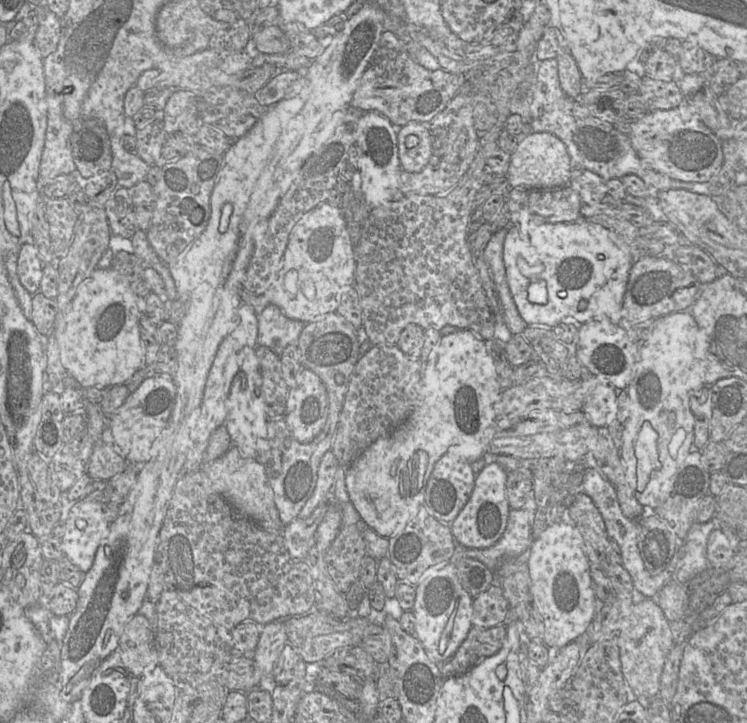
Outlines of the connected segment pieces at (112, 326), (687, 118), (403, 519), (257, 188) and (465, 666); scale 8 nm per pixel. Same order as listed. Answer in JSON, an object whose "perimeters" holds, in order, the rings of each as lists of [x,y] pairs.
{"perimeters":[[[[97,268],[80,284],[69,305],[61,313],[57,312],[50,334],[57,340],[63,367],[79,387],[111,388],[122,385],[143,368],[145,348],[140,338],[139,319],[141,313],[145,313],[144,300],[138,298],[126,277],[116,270]]],[[[687,103],[667,110],[651,110],[634,120],[628,135],[638,156],[648,166],[685,182],[708,182],[723,164],[722,140]]],[[[459,329],[449,335],[441,336],[427,361],[425,361],[423,364],[419,404],[413,409],[407,419],[400,426],[395,428],[389,434],[375,440],[353,461],[352,464],[347,467],[345,483],[349,499],[365,525],[372,529],[379,536],[384,538],[391,538],[397,535],[404,530],[411,520],[416,517],[419,509],[423,506],[428,479],[435,463],[444,454],[456,455],[469,462],[474,462],[481,458],[482,455],[487,451],[490,439],[495,431],[495,404],[500,398],[501,391],[502,389],[498,382],[494,362],[491,355],[489,354],[488,346],[486,345],[485,340],[481,339],[475,333],[467,329]]],[[[363,4],[347,20],[343,30],[333,37],[323,53],[306,67],[305,84],[301,91],[268,107],[245,135],[232,141],[223,155],[222,167],[211,194],[210,217],[206,228],[185,252],[168,264],[178,298],[185,305],[185,315],[178,324],[175,343],[178,359],[177,371],[173,376],[177,388],[176,401],[166,427],[150,449],[150,459],[146,463],[130,463],[137,470],[136,481],[120,505],[117,518],[110,523],[109,532],[97,549],[94,563],[77,589],[77,606],[69,616],[68,631],[61,643],[59,675],[61,697],[64,700],[79,681],[83,678],[92,679],[99,663],[118,650],[126,623],[139,612],[155,562],[160,529],[176,483],[184,473],[183,466],[190,449],[192,431],[197,423],[197,408],[202,402],[209,370],[221,341],[240,322],[240,290],[253,253],[255,231],[274,212],[304,161],[332,136],[336,126],[345,118],[353,94],[379,46],[385,30],[385,15],[386,12],[378,4]]],[[[505,624],[492,628],[473,626],[455,654],[438,664],[440,673],[444,678],[465,674],[482,660],[497,654],[502,649],[506,636]]]]}

